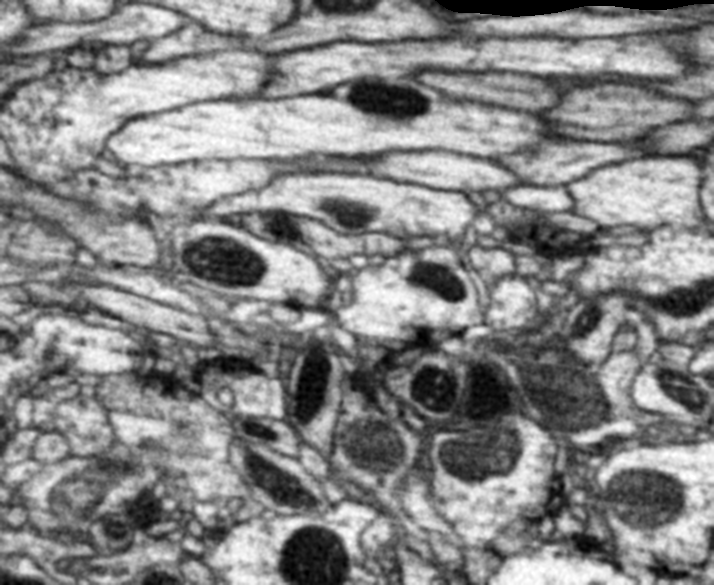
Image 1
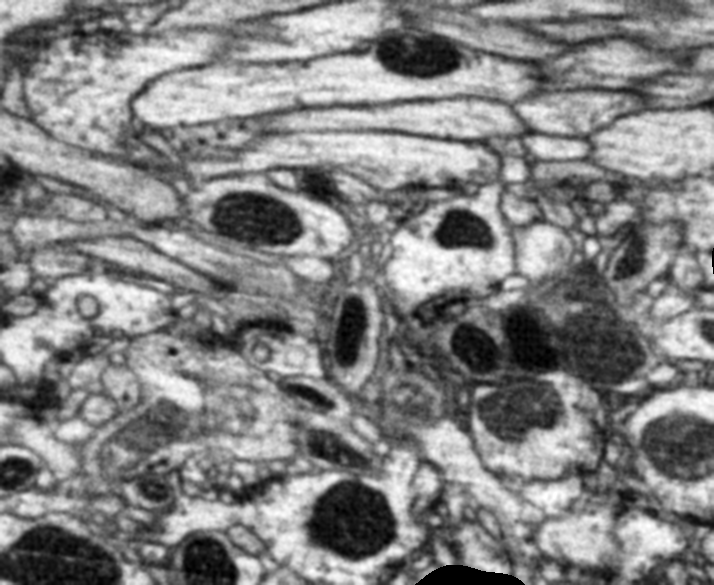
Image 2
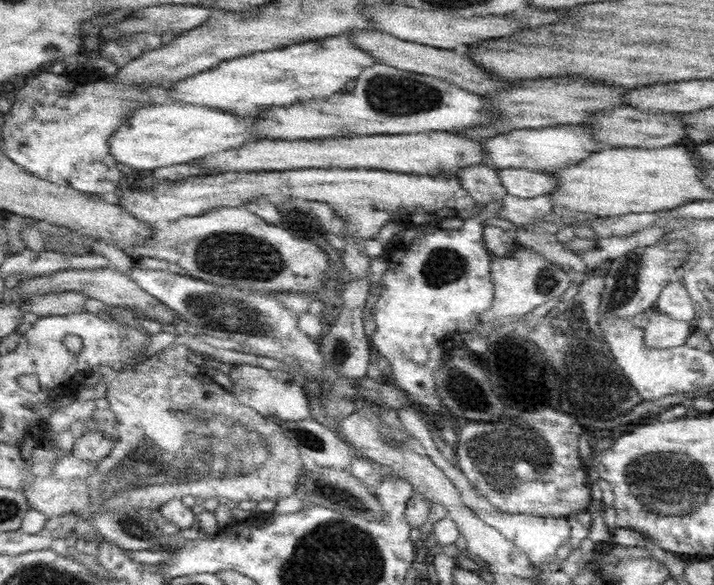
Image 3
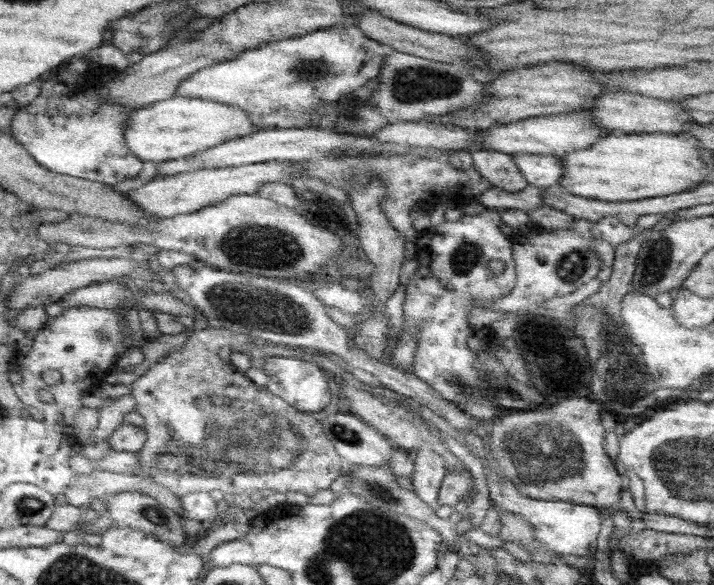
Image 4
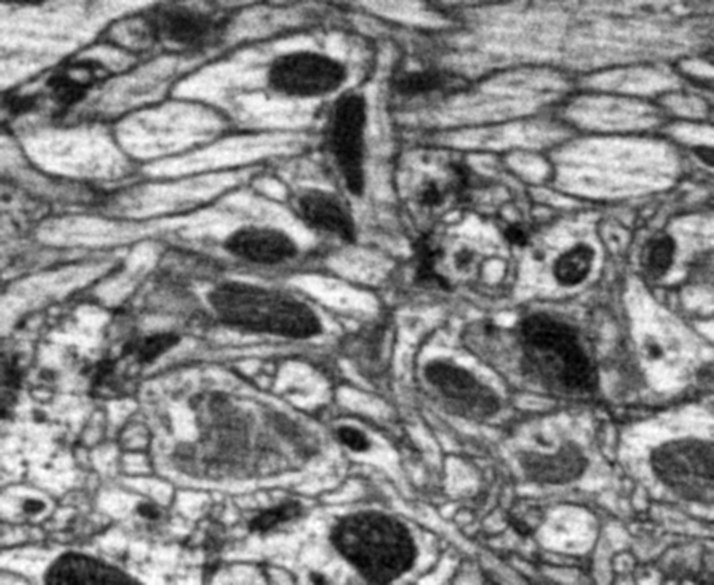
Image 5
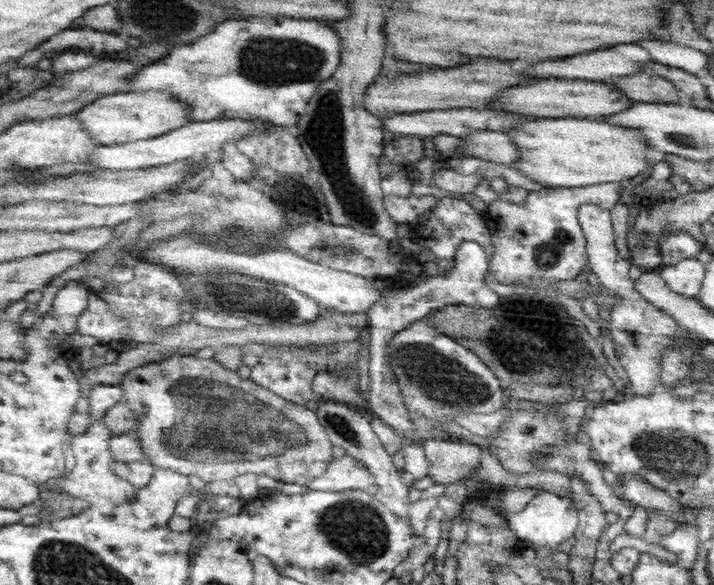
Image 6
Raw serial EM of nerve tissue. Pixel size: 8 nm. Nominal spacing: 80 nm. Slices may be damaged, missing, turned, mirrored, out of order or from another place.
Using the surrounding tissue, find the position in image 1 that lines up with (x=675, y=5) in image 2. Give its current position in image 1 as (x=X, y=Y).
(x=646, y=57)

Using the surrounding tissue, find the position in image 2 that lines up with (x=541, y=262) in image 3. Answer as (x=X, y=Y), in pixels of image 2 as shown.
(x=557, y=225)

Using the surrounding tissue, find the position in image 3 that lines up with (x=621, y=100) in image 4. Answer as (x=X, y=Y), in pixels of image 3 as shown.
(x=599, y=115)

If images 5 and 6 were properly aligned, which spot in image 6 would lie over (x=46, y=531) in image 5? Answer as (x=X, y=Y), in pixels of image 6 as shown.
(x=25, y=517)

